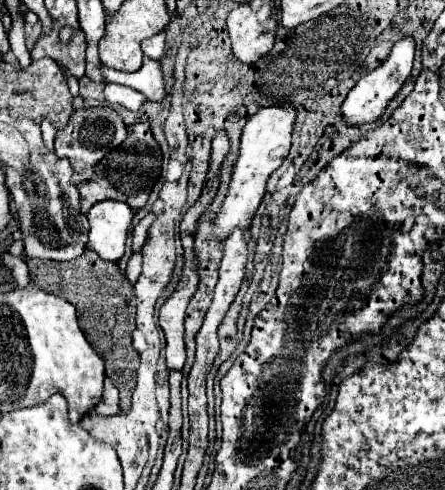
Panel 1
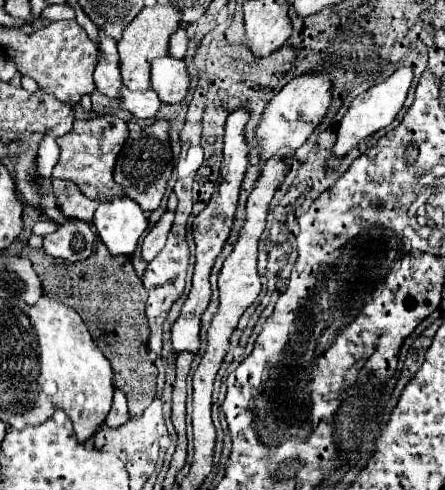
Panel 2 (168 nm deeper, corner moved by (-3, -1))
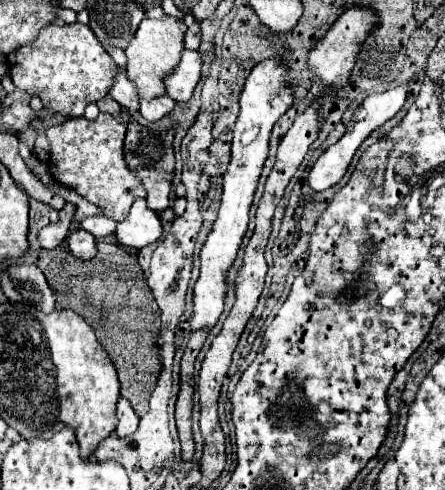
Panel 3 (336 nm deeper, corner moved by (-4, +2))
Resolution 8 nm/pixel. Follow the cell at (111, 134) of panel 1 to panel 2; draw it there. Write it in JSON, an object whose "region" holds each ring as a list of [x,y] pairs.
{"region":[[[113,114],[95,116],[91,120],[77,120],[69,134],[57,138],[61,156],[57,166],[53,168],[53,176],[75,182],[87,198],[109,200],[113,196],[123,196],[123,188],[113,180],[113,166],[127,138],[129,138],[127,124]]]}

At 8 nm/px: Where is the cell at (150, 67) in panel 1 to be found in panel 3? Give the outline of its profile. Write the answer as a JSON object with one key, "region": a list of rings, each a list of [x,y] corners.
{"region":[[[182,51],[182,59],[172,75],[166,79],[166,91],[174,101],[190,101],[196,83],[200,81],[200,55],[198,51]]]}

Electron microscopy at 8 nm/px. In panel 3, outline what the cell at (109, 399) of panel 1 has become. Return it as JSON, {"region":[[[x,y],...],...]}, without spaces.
{"region":[[[120,397],[120,401],[118,401],[118,427],[116,427],[116,435],[118,437],[132,435],[138,429],[138,421],[140,421],[140,417],[134,413],[132,405],[124,397]]]}

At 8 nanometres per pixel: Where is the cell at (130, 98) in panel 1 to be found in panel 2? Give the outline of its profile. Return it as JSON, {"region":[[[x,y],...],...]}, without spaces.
{"region":[[[121,86],[121,108],[129,110],[137,118],[153,118],[161,108],[161,100],[153,90],[131,92],[127,86]]]}

